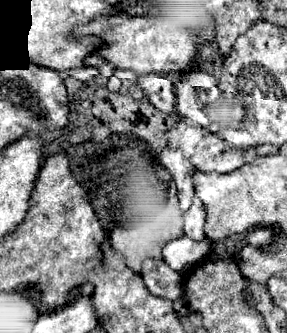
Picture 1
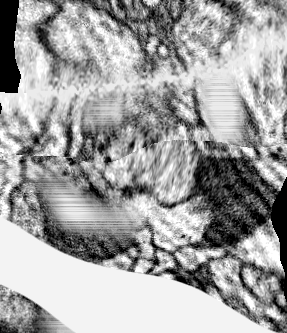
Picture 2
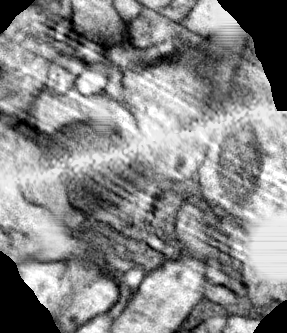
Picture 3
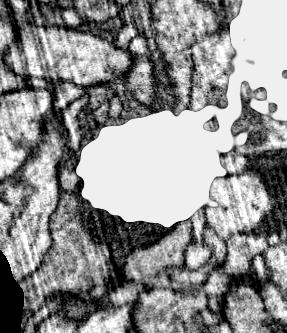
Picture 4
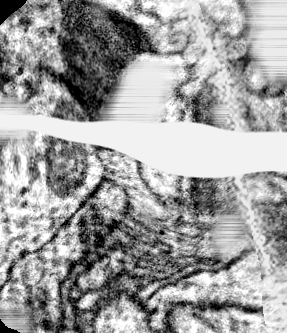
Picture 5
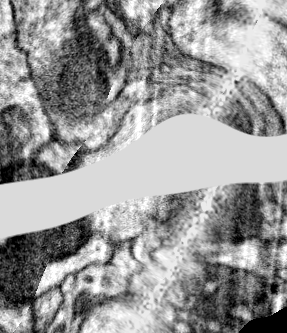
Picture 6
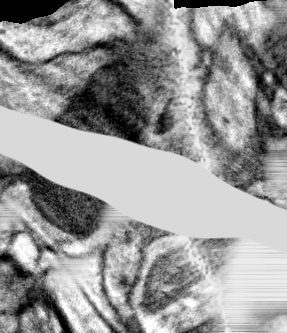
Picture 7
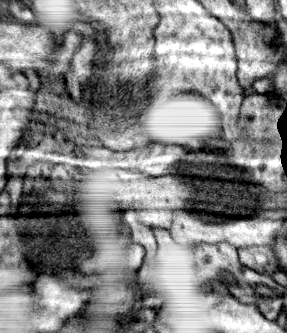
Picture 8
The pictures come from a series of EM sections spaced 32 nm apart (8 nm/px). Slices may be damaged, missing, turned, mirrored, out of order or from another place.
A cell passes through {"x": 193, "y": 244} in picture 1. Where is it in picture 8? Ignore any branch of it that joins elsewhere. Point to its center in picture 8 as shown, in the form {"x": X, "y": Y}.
{"x": 132, "y": 256}

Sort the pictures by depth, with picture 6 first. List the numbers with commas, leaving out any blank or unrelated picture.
6, 8, 5, 2, 4, 3, 7, 1

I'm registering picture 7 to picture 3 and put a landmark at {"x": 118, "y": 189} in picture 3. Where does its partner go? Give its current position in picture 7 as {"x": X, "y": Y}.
{"x": 128, "y": 106}

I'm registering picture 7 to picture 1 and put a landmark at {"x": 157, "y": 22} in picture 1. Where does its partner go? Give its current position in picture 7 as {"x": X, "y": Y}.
{"x": 254, "y": 125}

